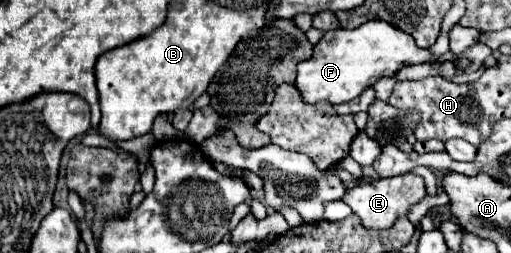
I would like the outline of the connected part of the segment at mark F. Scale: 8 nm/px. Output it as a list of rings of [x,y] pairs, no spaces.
[[[367,21],[355,29],[333,29],[327,31],[315,45],[311,59],[297,65],[295,87],[303,101],[315,105],[319,101],[345,103],[359,97],[367,87],[375,85],[383,75],[393,75],[401,67],[425,63],[433,59],[433,53],[419,49],[411,35],[387,25],[385,21]]]

